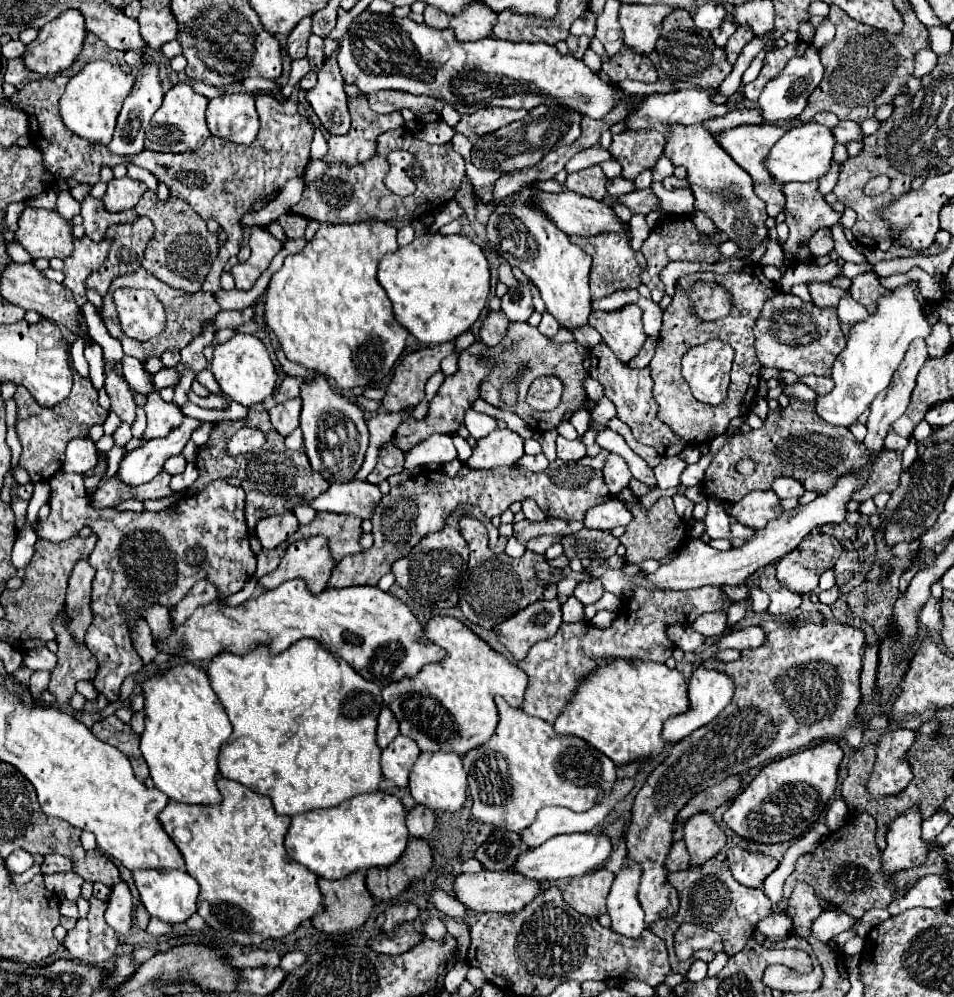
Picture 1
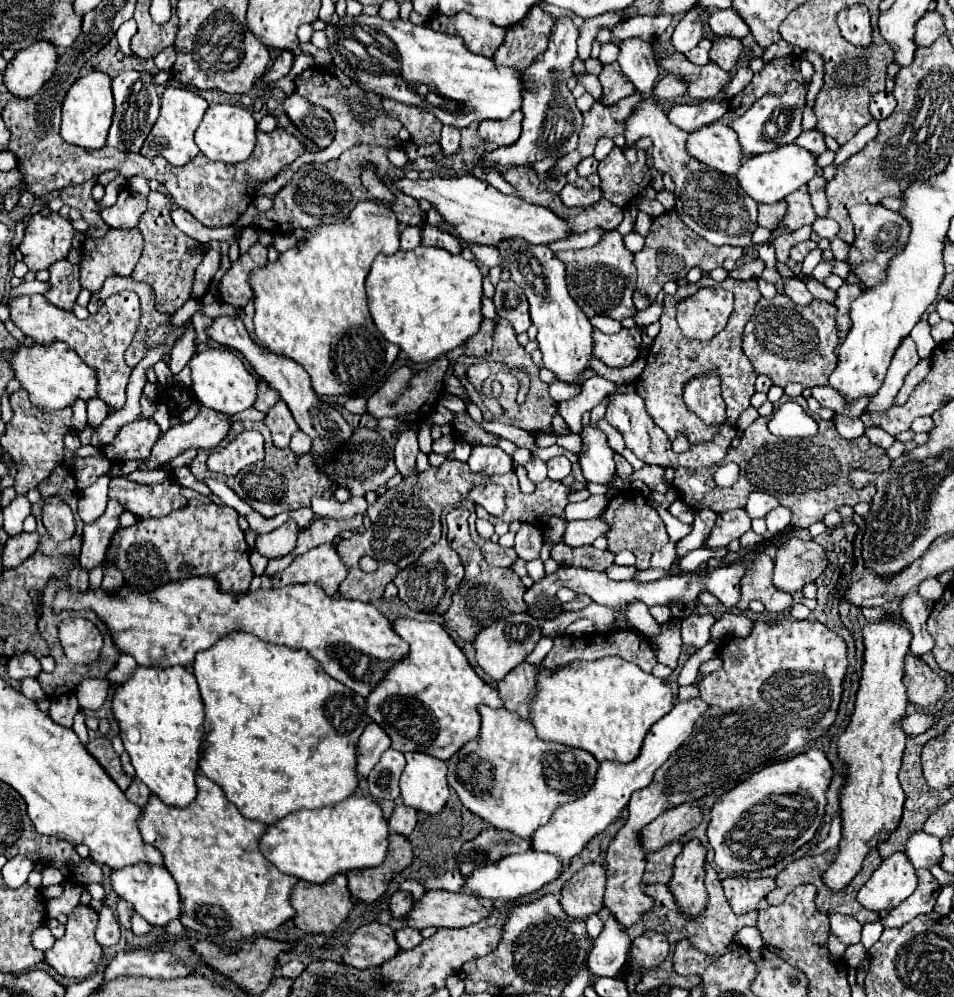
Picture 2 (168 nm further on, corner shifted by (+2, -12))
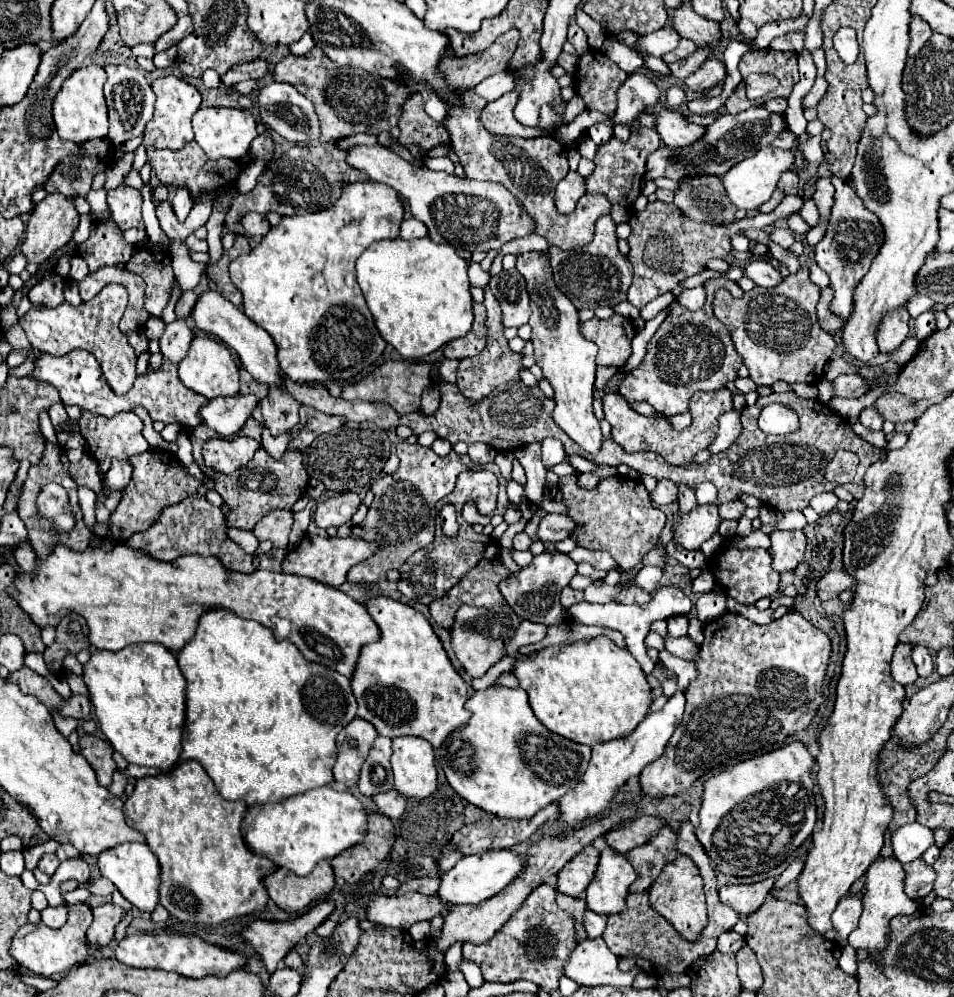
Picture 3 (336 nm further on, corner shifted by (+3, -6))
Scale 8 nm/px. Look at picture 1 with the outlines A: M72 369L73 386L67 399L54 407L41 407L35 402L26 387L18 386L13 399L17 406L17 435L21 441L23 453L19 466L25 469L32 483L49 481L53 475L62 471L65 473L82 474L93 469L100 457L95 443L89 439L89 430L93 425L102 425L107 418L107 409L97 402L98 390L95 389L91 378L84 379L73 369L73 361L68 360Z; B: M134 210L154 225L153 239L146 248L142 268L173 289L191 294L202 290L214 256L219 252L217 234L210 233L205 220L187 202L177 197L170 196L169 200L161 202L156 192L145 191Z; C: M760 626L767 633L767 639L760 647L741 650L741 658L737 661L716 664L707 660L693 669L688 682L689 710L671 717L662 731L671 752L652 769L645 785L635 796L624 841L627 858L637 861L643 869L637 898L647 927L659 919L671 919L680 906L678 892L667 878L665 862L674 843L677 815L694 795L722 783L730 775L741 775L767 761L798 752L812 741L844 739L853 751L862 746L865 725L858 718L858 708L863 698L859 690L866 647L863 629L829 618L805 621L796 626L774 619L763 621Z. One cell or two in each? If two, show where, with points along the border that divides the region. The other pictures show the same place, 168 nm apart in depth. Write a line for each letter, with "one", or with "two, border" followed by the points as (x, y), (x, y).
A: two, border (87, 438), (74, 437), (66, 445), (65, 458), (61, 470)
B: one
C: two, border (704, 663), (707, 667), (717, 667), (732, 679), (732, 699), (710, 722), (669, 745)

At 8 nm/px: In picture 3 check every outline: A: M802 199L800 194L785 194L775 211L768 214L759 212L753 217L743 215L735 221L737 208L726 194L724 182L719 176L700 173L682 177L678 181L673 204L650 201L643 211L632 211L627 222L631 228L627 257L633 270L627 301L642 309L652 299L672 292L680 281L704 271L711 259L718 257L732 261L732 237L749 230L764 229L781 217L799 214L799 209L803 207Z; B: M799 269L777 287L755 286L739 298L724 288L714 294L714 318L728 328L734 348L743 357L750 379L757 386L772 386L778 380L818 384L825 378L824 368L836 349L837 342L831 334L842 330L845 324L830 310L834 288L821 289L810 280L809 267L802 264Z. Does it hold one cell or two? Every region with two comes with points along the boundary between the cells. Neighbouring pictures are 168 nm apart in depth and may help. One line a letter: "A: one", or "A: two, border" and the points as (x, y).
A: two, border (673, 203), (684, 217), (695, 222), (720, 225), (735, 221)
B: two, border (821, 289), (816, 305), (817, 322), (831, 333)

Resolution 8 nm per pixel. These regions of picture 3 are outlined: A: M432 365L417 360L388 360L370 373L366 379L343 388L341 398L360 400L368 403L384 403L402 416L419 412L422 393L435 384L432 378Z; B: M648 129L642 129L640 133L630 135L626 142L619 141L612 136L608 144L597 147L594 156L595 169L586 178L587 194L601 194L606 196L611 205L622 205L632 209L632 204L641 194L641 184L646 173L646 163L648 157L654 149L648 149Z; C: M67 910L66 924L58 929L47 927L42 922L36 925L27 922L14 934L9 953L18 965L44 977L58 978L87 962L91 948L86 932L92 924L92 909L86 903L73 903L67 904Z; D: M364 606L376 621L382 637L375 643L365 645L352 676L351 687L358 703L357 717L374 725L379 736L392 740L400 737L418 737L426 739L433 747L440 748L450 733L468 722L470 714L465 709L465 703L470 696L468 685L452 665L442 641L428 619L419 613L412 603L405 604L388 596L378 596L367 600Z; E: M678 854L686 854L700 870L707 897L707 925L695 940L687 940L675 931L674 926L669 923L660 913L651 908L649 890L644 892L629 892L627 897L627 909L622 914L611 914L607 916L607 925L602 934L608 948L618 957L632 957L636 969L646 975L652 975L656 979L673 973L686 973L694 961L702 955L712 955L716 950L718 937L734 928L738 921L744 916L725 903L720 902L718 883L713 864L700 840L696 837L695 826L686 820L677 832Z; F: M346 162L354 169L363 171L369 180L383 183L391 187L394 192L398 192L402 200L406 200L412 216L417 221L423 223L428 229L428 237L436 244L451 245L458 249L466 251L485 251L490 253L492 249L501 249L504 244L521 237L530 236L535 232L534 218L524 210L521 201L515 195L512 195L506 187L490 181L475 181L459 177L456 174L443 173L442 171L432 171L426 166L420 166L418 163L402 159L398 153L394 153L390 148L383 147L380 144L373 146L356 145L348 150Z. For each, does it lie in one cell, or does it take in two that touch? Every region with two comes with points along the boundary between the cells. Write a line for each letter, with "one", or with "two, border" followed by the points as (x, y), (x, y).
A: one
B: one
C: one
D: one
E: one
F: one

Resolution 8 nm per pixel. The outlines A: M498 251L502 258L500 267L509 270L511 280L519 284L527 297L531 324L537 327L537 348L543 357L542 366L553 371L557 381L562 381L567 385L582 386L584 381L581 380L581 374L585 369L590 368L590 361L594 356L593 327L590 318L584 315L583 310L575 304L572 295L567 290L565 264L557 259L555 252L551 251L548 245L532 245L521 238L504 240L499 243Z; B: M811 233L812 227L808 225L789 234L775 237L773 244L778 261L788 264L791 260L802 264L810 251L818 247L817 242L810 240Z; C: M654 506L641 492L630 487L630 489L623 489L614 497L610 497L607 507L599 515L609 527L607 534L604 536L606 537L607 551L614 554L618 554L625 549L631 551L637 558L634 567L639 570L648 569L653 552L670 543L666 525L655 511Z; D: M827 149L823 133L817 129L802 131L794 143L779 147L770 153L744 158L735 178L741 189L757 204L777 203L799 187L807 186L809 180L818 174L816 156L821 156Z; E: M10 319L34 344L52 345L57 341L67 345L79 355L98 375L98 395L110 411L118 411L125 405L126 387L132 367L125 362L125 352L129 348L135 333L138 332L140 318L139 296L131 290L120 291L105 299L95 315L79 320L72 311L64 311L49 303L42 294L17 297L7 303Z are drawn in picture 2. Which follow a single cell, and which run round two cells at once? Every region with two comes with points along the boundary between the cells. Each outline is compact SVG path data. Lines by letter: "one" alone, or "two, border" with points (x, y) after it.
A: one
B: two, border (809, 240), (793, 244), (788, 252), (790, 259)
C: one
D: two, border (793, 143), (806, 148), (815, 156)
E: one

